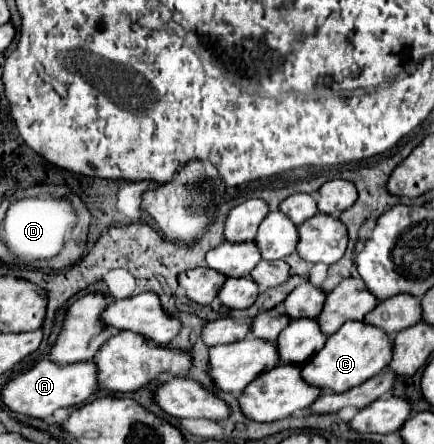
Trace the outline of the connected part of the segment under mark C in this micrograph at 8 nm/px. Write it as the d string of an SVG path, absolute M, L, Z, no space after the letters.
M348 321L328 337L326 345L310 361L304 363L302 377L310 385L328 387L340 393L374 377L388 365L388 361L392 361L392 337L384 333L384 329L376 329L366 321Z

